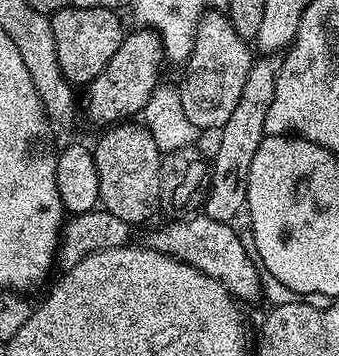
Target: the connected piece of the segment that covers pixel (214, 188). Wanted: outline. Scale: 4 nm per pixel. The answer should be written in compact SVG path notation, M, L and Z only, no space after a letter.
M271 54L259 59L252 63L249 78L245 78L245 86L241 90L241 98L233 114L229 114L229 122L225 122L217 132L219 145L215 148L215 160L213 156L209 164L209 183L205 188L205 214L209 218L231 222L238 212L242 213L247 207L249 166L253 166L257 146L261 146L267 135L265 117L269 114L269 106L273 106L273 90L277 90L280 65L280 61Z

